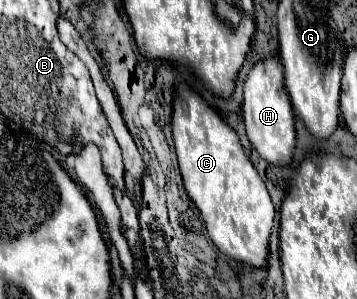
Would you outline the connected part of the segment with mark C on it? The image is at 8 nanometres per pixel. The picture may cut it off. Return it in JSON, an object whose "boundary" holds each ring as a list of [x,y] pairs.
{"boundary":[[[182,84],[174,94],[174,112],[172,112],[172,134],[174,134],[174,148],[178,154],[178,166],[184,180],[184,188],[190,200],[200,210],[208,236],[218,246],[218,250],[234,260],[240,260],[250,266],[264,266],[268,256],[268,236],[274,224],[274,204],[270,200],[268,188],[260,178],[258,170],[250,162],[240,144],[240,138],[234,128],[230,128],[224,118],[188,84]]]}

